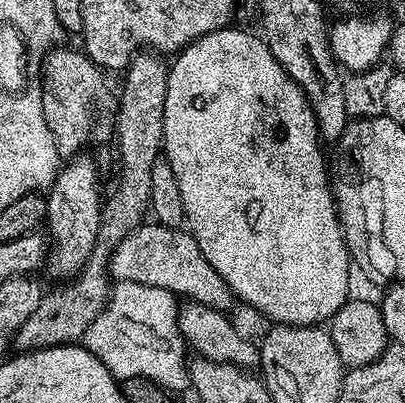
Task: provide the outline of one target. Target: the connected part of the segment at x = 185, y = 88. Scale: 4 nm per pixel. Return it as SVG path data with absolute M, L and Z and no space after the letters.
M228 25L219 31L209 33L200 39L194 39L188 47L174 56L167 76L169 89L165 97L165 125L163 126L162 154L177 177L177 186L181 189L181 202L185 204L185 227L195 238L205 261L221 273L229 285L236 300L244 299L251 307L256 307L263 315L268 315L275 325L289 327L314 327L326 324L347 303L349 293L349 273L353 266L347 242L343 239L343 226L339 224L339 213L335 206L333 183L329 178L329 167L323 164L323 151L319 138L319 126L313 117L313 109L305 93L281 69L273 57L266 42L258 34L250 35L247 31L238 31L235 25Z

